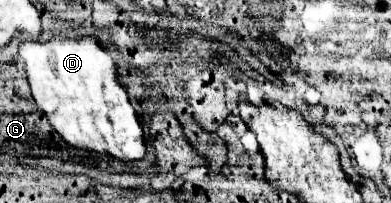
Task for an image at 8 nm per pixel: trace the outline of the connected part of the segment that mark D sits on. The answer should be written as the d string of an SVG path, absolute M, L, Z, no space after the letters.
M56 34L48 42L22 42L20 56L32 98L68 146L112 154L120 160L140 160L146 156L144 132L126 88L118 82L118 66L110 46L102 46L94 36L68 38Z

